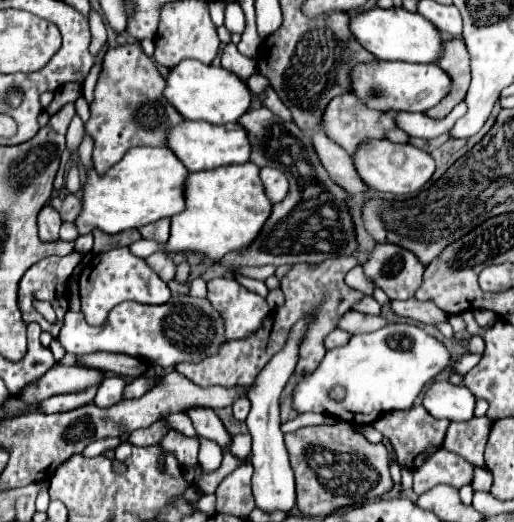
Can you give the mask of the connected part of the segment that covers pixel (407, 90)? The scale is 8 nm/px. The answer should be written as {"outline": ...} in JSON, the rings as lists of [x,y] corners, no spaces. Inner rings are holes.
{"outline":[[[375,60],[359,64],[353,68],[351,92],[371,110],[379,112],[425,112],[441,98],[447,96],[451,88],[451,78],[439,70],[437,64],[409,64],[409,62],[385,62]]]}

